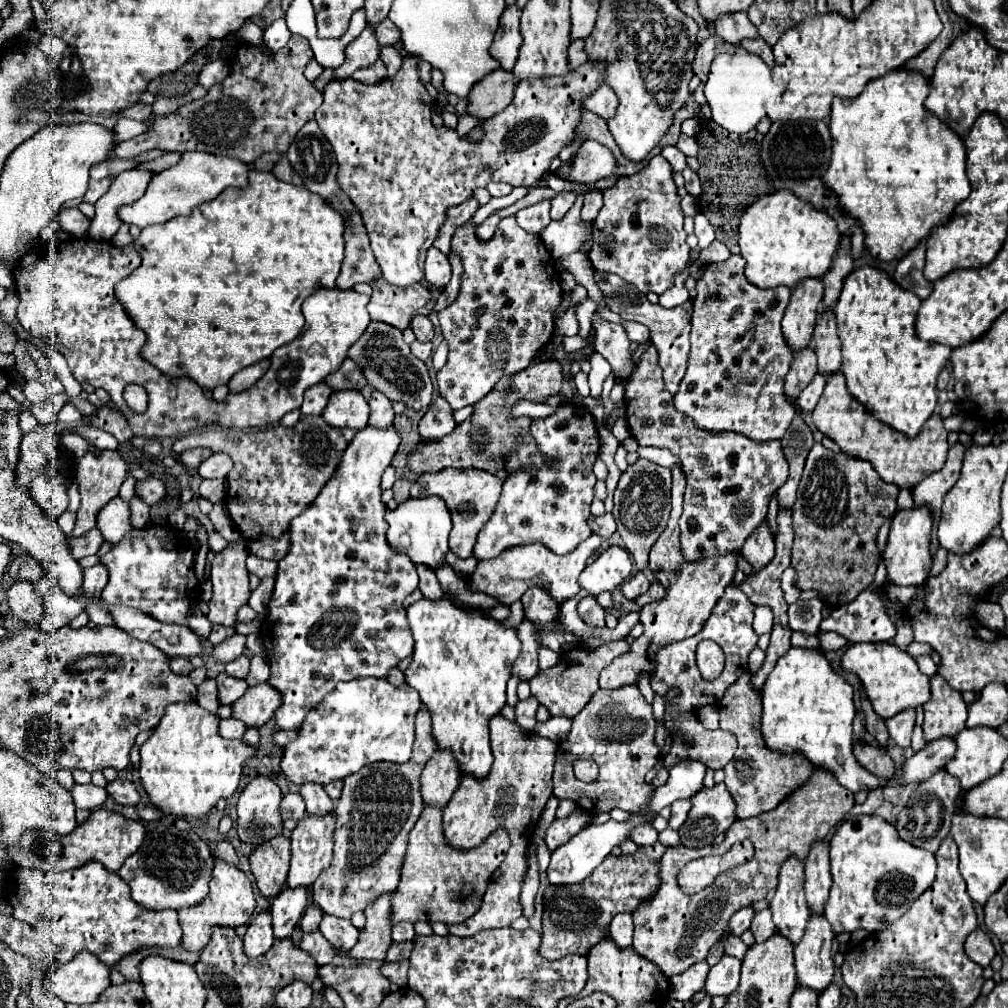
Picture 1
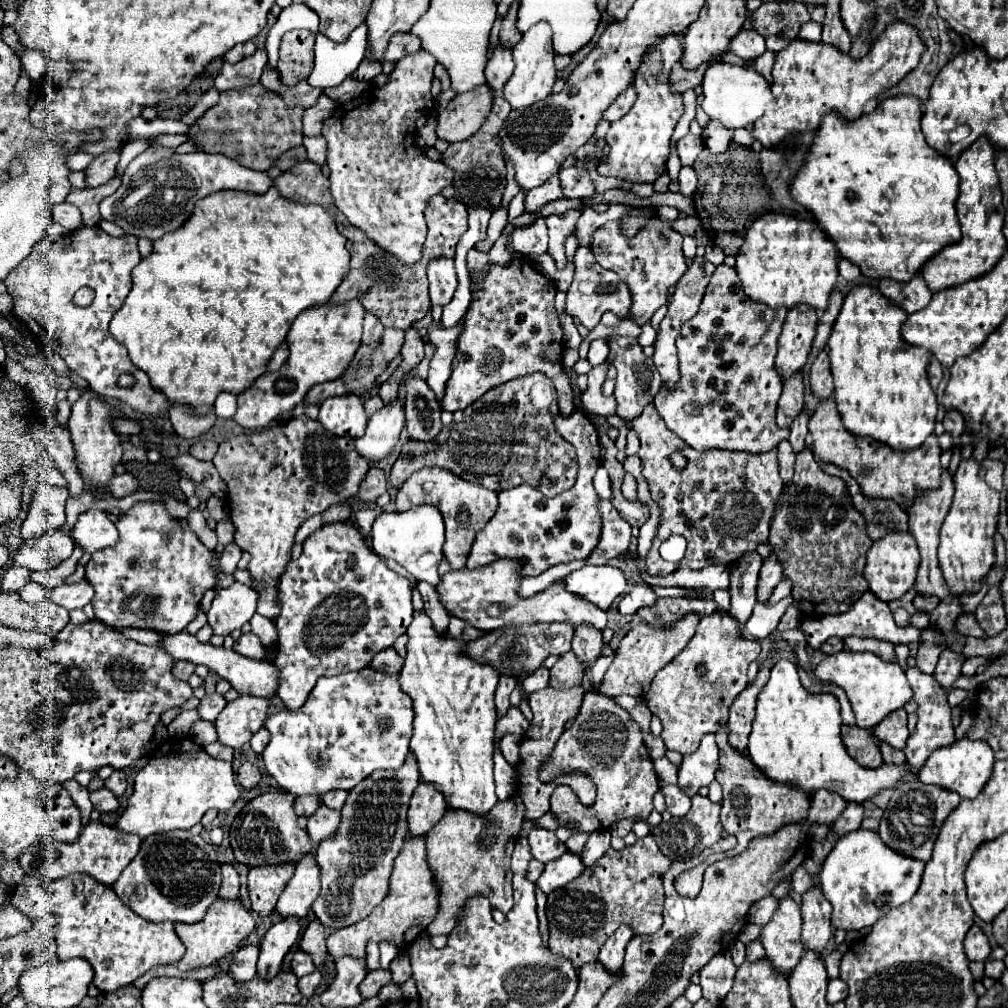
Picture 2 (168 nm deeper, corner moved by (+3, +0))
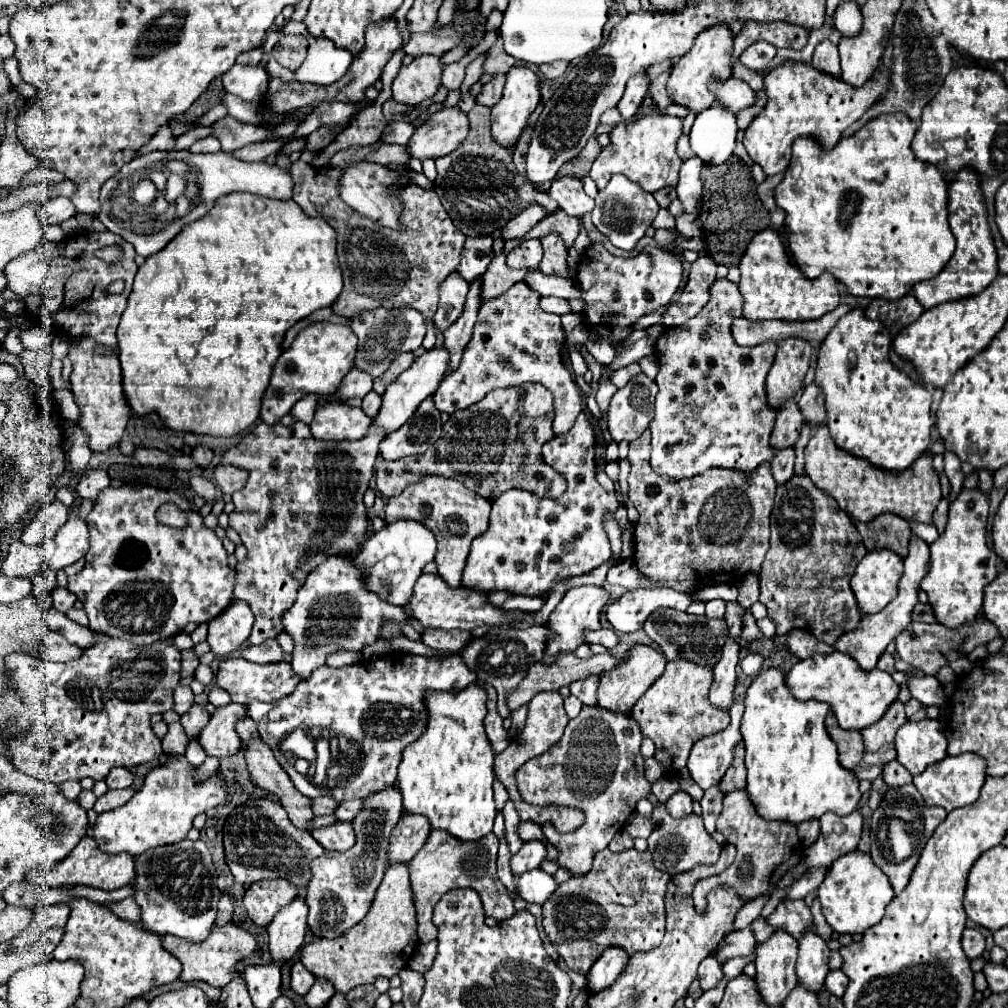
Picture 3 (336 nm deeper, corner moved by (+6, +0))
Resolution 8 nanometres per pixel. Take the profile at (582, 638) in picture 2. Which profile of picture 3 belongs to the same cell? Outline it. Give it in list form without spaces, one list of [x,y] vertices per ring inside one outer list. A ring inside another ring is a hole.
[[[591,675],[583,681],[577,681],[577,683],[571,683],[569,689],[571,689],[571,695],[575,695],[583,705],[597,705],[597,697],[595,697],[595,691],[597,691],[597,685],[599,685],[599,677]]]

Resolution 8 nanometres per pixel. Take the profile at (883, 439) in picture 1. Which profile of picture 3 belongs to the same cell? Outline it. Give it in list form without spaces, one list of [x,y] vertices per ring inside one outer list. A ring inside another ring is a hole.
[[[817,427],[809,445],[805,447],[805,473],[823,493],[835,497],[839,509],[845,511],[853,521],[869,523],[883,513],[895,513],[903,519],[913,519],[921,523],[933,523],[933,511],[941,499],[939,475],[933,471],[931,457],[919,457],[901,475],[879,471],[865,459],[857,459],[835,447],[829,427]]]

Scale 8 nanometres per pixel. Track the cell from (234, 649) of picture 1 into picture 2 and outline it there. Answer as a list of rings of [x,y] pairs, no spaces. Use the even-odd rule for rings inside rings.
[[[242,633],[238,643],[234,643],[234,651],[244,657],[250,657],[250,659],[264,657],[264,645],[260,643],[260,639],[254,633]]]

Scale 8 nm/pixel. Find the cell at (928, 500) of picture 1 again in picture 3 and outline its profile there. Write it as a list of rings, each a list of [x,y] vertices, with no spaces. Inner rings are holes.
[[[913,535],[911,545],[909,545],[909,555],[903,563],[905,569],[903,569],[903,575],[901,575],[901,581],[899,581],[899,595],[879,613],[863,615],[855,631],[847,631],[847,635],[841,635],[837,639],[835,649],[851,655],[859,663],[859,667],[863,667],[863,671],[873,671],[877,667],[879,657],[885,653],[887,645],[911,623],[911,613],[913,613],[913,607],[917,605],[917,589],[919,589],[921,579],[927,573],[925,571],[927,563],[929,563],[929,547],[927,547],[925,541],[921,541],[917,535]]]

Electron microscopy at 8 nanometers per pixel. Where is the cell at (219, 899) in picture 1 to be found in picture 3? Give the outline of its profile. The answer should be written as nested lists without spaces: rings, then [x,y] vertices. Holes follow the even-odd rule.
[[[227,923],[223,927],[213,927],[211,935],[207,937],[207,941],[199,943],[199,945],[193,945],[193,943],[187,943],[183,939],[175,939],[173,935],[165,935],[163,937],[163,947],[181,961],[183,965],[183,971],[181,971],[181,981],[185,983],[191,983],[191,981],[205,981],[217,989],[221,989],[223,985],[227,985],[231,981],[231,975],[237,971],[237,963],[243,961],[245,957],[249,957],[255,949],[257,949],[257,943],[255,943],[255,937],[247,931],[243,931],[239,925],[235,923]]]

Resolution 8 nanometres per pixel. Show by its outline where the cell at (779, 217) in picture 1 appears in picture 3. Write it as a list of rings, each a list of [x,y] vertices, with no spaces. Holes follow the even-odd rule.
[[[773,229],[757,233],[739,263],[741,281],[739,291],[745,299],[743,317],[749,321],[781,319],[781,321],[813,321],[831,313],[841,301],[837,281],[831,273],[823,273],[819,279],[807,279],[789,259],[781,237]]]

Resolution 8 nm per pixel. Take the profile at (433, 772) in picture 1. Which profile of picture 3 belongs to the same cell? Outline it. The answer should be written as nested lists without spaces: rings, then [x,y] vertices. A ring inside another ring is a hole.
[[[403,815],[389,839],[389,865],[409,863],[425,845],[431,827],[423,815]]]

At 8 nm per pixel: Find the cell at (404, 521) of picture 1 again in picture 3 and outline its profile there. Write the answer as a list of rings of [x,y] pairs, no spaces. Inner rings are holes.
[[[397,521],[377,531],[355,555],[355,563],[363,565],[363,571],[367,571],[367,587],[371,587],[371,591],[387,595],[387,603],[403,605],[411,599],[413,585],[421,575],[421,569],[429,561],[433,561],[435,553],[437,553],[437,541],[427,527],[423,527],[417,521]],[[393,571],[397,571],[397,577]]]

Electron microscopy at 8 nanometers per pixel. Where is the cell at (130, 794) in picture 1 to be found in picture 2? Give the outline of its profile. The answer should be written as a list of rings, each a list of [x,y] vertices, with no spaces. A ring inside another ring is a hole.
[[[114,771],[112,777],[106,779],[106,789],[110,789],[116,797],[124,795],[124,791],[126,791],[126,775],[122,771]]]

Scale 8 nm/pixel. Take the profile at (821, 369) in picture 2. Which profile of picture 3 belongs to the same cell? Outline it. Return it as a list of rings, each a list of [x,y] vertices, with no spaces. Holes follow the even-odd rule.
[[[809,385],[803,389],[803,395],[801,399],[797,401],[799,405],[799,411],[803,413],[803,419],[807,425],[811,427],[819,427],[825,423],[827,419],[827,413],[825,413],[825,403],[823,403],[823,395],[821,391],[817,389],[817,385]]]

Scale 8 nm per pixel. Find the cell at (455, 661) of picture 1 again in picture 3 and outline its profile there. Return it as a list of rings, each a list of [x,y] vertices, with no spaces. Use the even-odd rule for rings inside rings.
[[[469,685],[457,693],[429,693],[425,705],[429,709],[429,725],[421,739],[409,745],[403,753],[399,765],[397,789],[403,797],[403,813],[407,815],[425,815],[431,829],[447,831],[459,841],[479,841],[493,831],[495,823],[495,801],[493,801],[493,759],[495,753],[489,745],[489,739],[483,731],[483,719],[487,715],[485,707],[487,695],[479,685]]]

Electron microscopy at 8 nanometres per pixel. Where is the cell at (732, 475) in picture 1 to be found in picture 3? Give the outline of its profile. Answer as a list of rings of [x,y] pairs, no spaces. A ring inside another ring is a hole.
[[[645,431],[629,445],[631,473],[627,495],[639,511],[639,521],[633,527],[633,565],[639,569],[639,573],[653,583],[663,583],[665,587],[677,589],[681,593],[693,593],[709,575],[729,573],[735,577],[743,577],[747,573],[759,573],[769,549],[769,515],[777,491],[777,483],[771,475],[769,463],[763,463],[755,471],[745,475],[729,469],[711,469],[705,475],[681,479],[677,483],[663,481],[659,475],[653,473],[649,465],[649,439],[651,435],[649,431]]]

